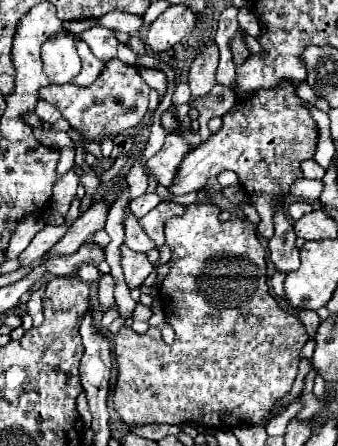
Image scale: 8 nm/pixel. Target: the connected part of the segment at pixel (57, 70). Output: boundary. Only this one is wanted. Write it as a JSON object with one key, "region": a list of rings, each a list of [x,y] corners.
{"region":[[[63,30],[51,36],[41,48],[43,70],[53,84],[67,84],[81,70],[81,60],[75,48],[75,34]]]}

